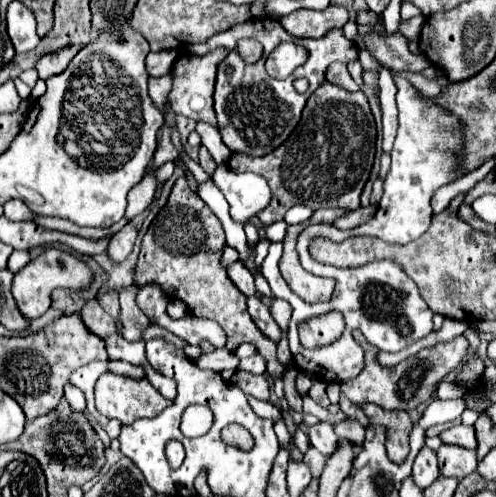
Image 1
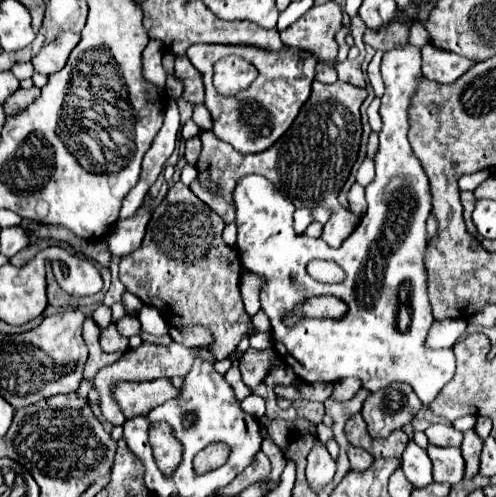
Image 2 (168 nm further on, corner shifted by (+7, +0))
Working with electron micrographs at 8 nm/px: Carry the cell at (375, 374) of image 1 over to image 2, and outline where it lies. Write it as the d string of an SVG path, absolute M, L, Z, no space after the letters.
M390 383L364 399L362 417L372 437L388 437L392 429L410 423L420 407L422 403L412 387L406 383Z

